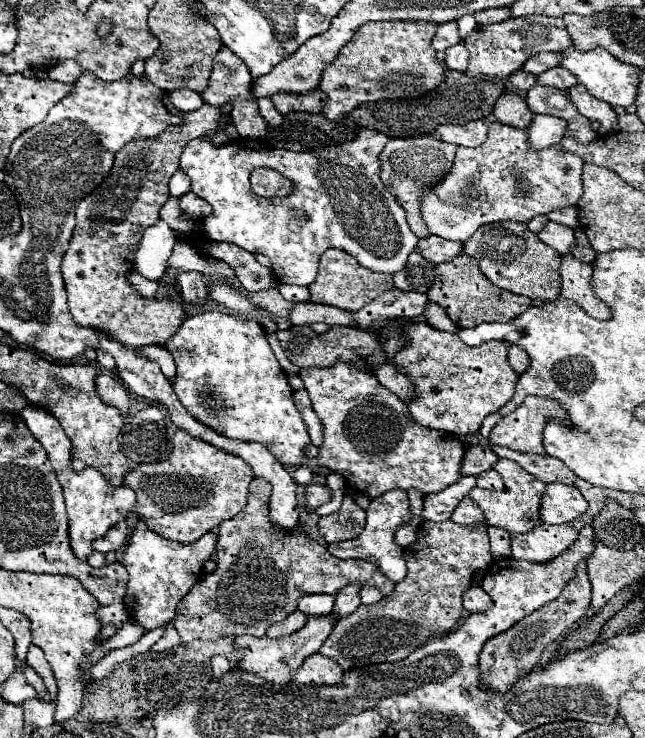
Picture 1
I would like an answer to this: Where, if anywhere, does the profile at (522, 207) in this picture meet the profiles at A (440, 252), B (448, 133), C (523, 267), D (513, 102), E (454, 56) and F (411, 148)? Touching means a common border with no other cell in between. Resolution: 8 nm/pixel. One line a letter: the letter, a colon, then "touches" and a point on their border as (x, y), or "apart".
A: touches (446, 239)
B: touches (481, 143)
C: touches (494, 222)
D: touches (511, 125)
E: apart
F: touches (433, 189)

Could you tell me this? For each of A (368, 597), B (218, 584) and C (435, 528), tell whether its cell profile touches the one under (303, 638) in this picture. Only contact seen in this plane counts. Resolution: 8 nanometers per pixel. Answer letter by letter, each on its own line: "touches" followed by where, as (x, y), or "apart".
A: apart
B: touches (250, 635)
C: touches (327, 637)

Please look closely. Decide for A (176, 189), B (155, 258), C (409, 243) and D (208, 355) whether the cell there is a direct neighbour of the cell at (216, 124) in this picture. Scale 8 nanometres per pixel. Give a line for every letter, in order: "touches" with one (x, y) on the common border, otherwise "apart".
A: touches (169, 181)
B: touches (139, 241)
C: touches (183, 147)
D: touches (176, 332)

